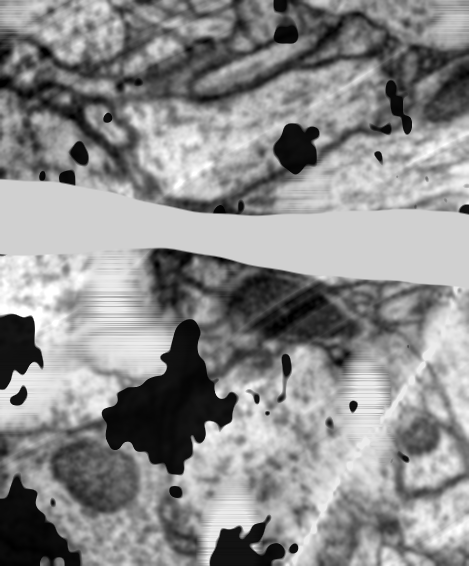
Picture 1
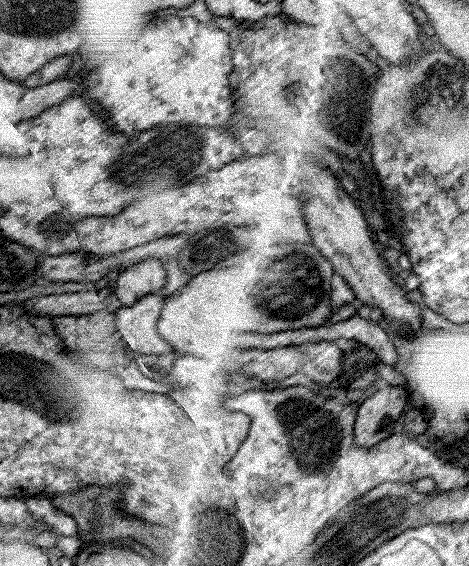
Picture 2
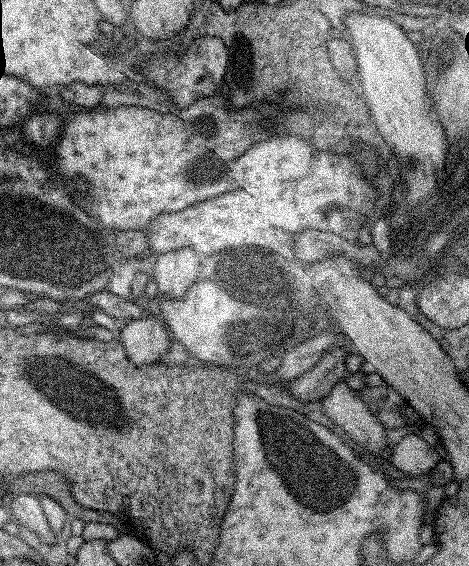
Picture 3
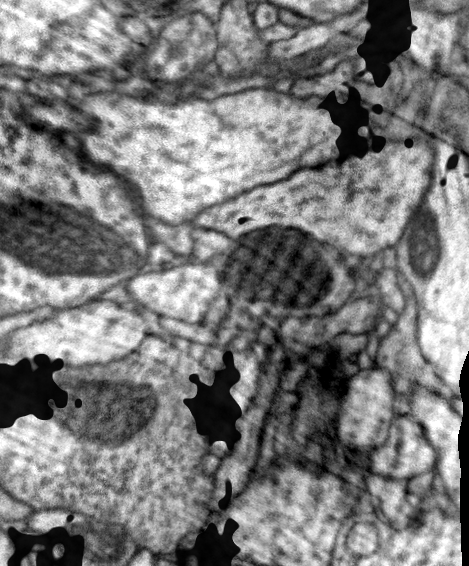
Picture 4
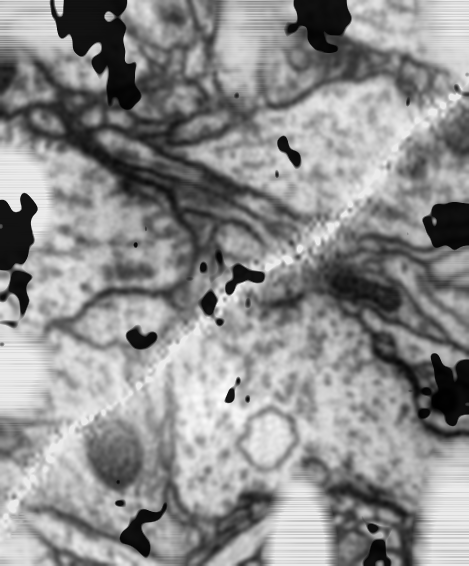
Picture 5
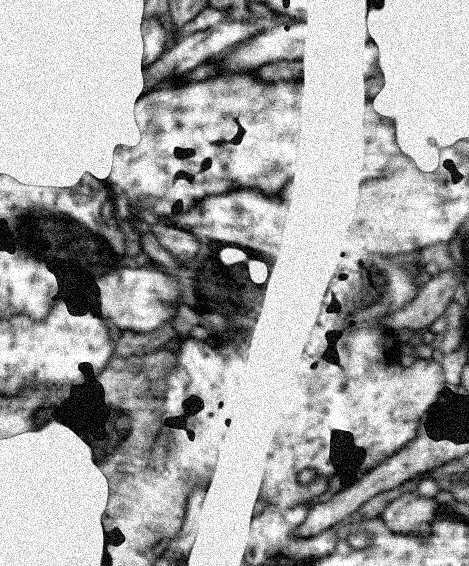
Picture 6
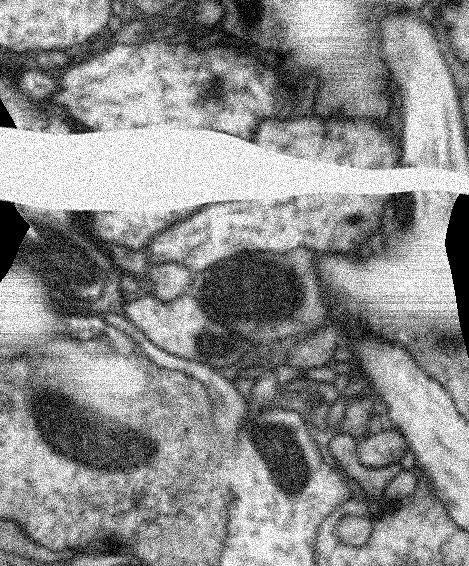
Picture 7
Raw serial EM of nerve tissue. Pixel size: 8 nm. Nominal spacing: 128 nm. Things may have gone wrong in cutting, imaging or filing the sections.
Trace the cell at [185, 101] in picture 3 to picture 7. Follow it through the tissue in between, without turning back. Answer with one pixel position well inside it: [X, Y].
[209, 12]

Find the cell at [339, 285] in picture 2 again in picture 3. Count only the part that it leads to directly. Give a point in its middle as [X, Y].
[299, 360]

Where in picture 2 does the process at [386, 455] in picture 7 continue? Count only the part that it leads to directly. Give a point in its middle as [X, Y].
[378, 416]

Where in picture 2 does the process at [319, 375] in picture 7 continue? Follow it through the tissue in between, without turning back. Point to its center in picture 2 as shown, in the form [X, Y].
[323, 362]

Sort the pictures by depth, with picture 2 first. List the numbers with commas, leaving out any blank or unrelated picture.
2, 3, 7, 4, 6, 1, 5

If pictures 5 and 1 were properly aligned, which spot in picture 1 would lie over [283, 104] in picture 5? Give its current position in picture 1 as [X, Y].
[295, 73]

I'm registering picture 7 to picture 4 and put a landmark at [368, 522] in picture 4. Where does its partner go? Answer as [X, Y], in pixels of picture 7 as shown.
[347, 520]

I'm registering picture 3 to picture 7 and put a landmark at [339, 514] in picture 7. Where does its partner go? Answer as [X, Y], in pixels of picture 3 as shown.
[379, 528]

